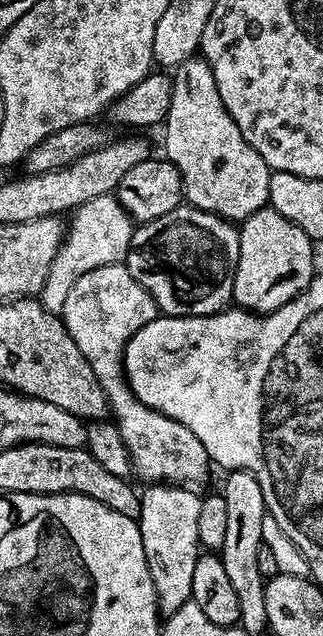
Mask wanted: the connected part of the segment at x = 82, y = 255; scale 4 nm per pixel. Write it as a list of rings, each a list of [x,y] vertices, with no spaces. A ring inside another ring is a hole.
[[[112,194],[88,200],[82,207],[75,209],[70,219],[72,222],[68,224],[64,241],[51,263],[50,272],[38,297],[45,311],[55,314],[63,311],[70,286],[82,274],[97,269],[98,266],[123,263],[127,259],[134,231],[132,218]]]

